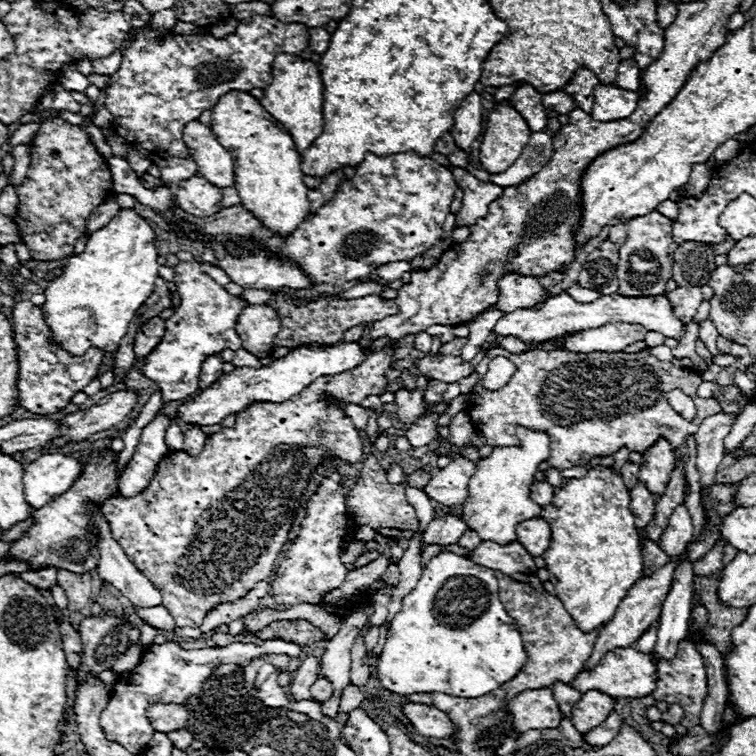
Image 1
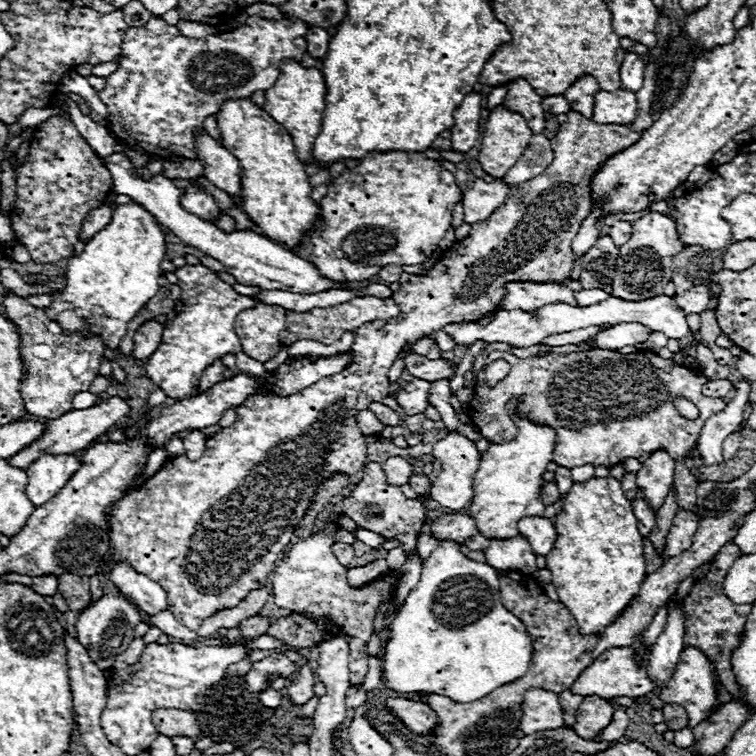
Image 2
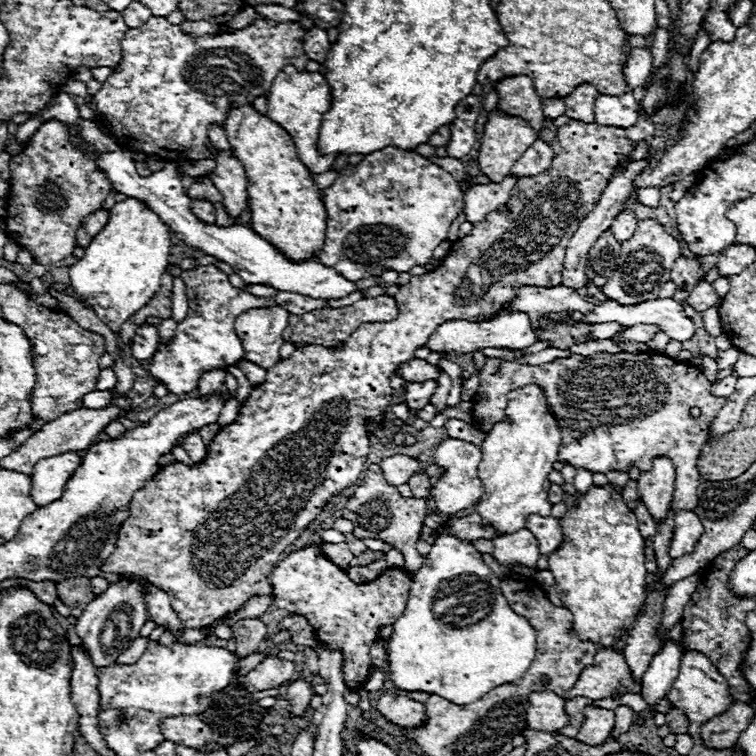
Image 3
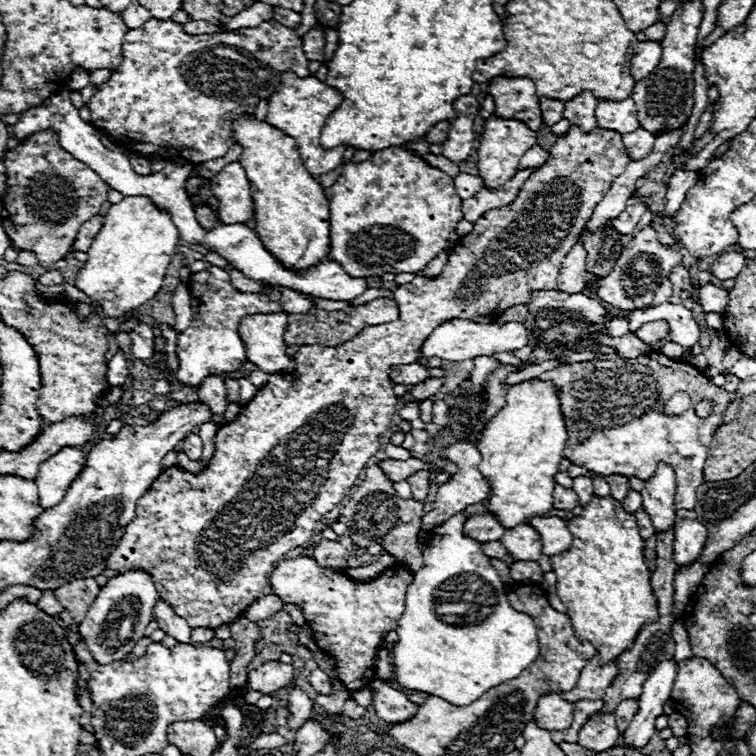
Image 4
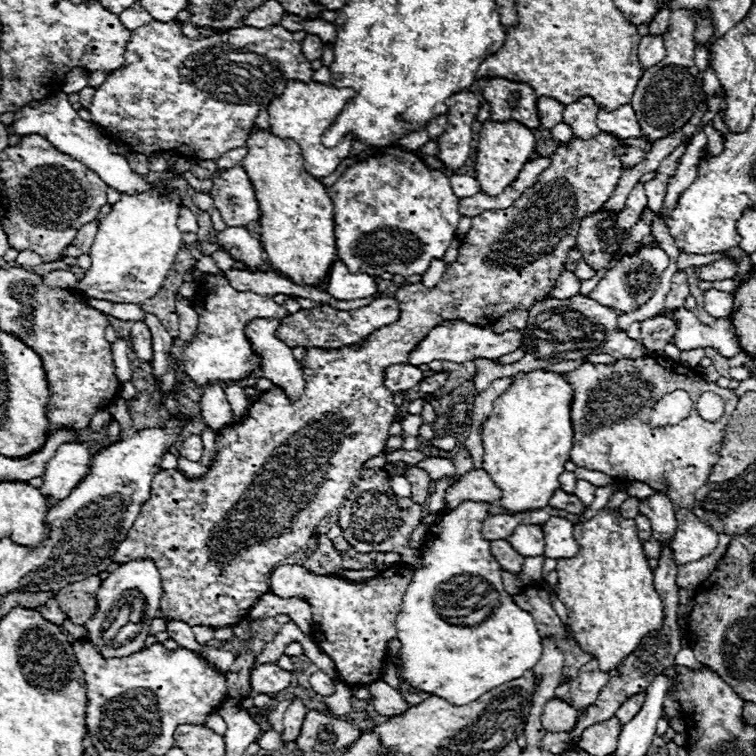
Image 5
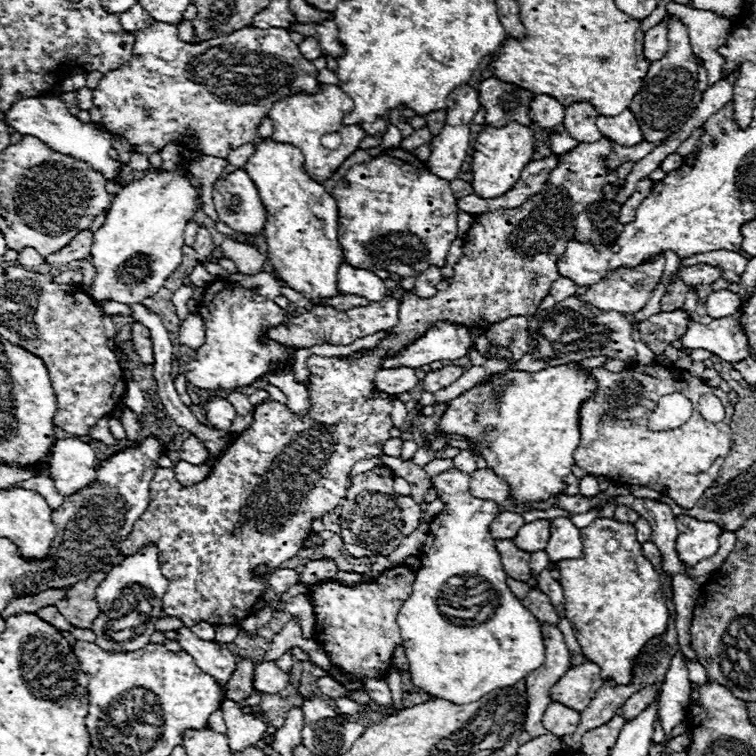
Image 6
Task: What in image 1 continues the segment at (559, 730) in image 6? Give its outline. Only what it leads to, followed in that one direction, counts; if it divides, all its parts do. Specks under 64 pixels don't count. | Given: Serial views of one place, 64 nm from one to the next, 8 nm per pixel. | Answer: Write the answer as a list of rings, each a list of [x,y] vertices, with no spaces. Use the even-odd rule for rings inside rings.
[[[546,688],[546,690],[526,690],[518,694],[518,698],[510,702],[510,716],[514,730],[524,734],[528,730],[558,726],[562,712],[550,688]]]

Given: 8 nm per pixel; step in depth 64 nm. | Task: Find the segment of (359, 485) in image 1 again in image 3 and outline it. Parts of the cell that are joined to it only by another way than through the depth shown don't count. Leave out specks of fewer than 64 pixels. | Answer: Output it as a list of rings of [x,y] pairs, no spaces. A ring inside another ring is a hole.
[[[368,464],[362,476],[362,482],[354,490],[350,498],[344,500],[344,518],[354,522],[354,536],[356,538],[380,538],[392,548],[398,548],[404,554],[404,568],[418,570],[424,564],[424,558],[416,550],[416,542],[420,530],[424,526],[424,518],[428,514],[424,498],[404,498],[400,496],[396,486],[390,486],[384,480],[384,474],[378,464]]]

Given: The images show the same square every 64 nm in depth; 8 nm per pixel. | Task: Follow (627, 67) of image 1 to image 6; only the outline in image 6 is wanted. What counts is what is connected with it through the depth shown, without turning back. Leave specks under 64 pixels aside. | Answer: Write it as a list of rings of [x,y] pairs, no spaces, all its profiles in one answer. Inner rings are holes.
[[[666,20],[656,24],[644,34],[644,56],[650,62],[660,60],[668,48],[668,34],[666,34]]]

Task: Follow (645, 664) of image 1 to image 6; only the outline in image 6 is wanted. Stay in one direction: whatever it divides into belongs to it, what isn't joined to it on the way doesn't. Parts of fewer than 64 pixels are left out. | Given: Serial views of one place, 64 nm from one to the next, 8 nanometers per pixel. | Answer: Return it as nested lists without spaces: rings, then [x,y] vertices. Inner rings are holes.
[[[584,662],[576,668],[570,668],[560,682],[552,688],[550,698],[552,702],[560,702],[570,706],[576,712],[582,712],[594,698],[596,690],[604,684],[604,678],[594,674],[594,664]]]

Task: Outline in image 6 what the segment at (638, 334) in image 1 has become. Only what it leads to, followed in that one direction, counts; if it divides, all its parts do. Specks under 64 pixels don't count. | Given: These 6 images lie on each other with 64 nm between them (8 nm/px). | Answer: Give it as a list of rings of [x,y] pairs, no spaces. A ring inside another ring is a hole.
[[[682,308],[674,312],[660,312],[642,322],[640,338],[654,354],[664,354],[664,348],[668,344],[682,338],[682,334],[686,332],[686,324],[688,316]]]

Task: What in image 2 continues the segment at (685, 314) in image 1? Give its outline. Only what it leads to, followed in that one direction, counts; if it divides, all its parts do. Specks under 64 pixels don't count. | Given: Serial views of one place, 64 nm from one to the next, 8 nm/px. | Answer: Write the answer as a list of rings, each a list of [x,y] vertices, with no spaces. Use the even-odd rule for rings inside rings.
[[[694,286],[694,288],[686,290],[684,294],[676,294],[674,300],[678,302],[678,306],[684,314],[700,314],[706,308],[706,304],[710,302],[710,296],[708,296],[706,286]]]

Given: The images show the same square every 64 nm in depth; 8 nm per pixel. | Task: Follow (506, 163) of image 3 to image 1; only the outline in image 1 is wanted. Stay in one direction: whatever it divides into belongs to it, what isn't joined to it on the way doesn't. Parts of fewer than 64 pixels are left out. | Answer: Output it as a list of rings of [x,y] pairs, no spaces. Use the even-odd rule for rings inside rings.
[[[510,100],[498,102],[488,116],[484,140],[480,144],[480,162],[484,170],[500,174],[512,166],[528,144],[530,134],[526,120],[512,108]]]

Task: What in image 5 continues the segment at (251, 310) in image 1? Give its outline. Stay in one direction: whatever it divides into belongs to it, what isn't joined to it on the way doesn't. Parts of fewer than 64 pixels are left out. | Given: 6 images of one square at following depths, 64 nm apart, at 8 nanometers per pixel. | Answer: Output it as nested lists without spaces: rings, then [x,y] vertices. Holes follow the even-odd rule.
[[[256,318],[256,322],[246,326],[246,336],[254,346],[254,352],[262,354],[262,376],[282,386],[290,400],[296,400],[304,390],[304,378],[298,360],[292,356],[292,348],[276,338],[280,324],[282,320]]]

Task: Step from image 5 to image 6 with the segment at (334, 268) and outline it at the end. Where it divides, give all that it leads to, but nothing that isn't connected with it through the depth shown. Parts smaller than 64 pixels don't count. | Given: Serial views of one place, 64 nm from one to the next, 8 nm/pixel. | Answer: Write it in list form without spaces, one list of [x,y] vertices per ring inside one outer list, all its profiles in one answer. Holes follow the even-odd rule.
[[[342,264],[338,270],[338,290],[342,296],[348,296],[348,294],[364,296],[370,302],[374,300],[378,302],[386,296],[386,286],[382,278],[362,268],[354,270],[348,264]]]

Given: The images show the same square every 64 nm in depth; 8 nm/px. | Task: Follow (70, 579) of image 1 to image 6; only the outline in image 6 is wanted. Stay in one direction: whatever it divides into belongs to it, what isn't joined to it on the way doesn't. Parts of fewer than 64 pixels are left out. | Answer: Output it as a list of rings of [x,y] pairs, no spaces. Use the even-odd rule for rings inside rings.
[[[94,572],[90,578],[66,588],[66,598],[56,602],[56,608],[76,628],[90,628],[92,620],[100,614],[96,602],[96,588],[106,578],[104,572]]]

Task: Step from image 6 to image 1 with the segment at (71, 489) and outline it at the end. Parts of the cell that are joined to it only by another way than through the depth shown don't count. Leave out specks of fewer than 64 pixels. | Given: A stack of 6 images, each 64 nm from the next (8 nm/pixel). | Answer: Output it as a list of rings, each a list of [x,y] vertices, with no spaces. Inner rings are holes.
[[[44,454],[36,462],[24,464],[26,502],[38,510],[56,496],[64,494],[78,478],[82,464],[70,456]]]

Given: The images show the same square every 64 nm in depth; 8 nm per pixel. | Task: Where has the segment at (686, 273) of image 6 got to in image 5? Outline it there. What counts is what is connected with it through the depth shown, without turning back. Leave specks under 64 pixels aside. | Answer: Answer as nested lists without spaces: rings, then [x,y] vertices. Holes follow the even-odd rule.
[[[722,258],[722,260],[714,260],[712,264],[700,266],[698,268],[698,278],[702,280],[726,280],[726,278],[734,278],[738,274],[738,264],[732,258]]]

